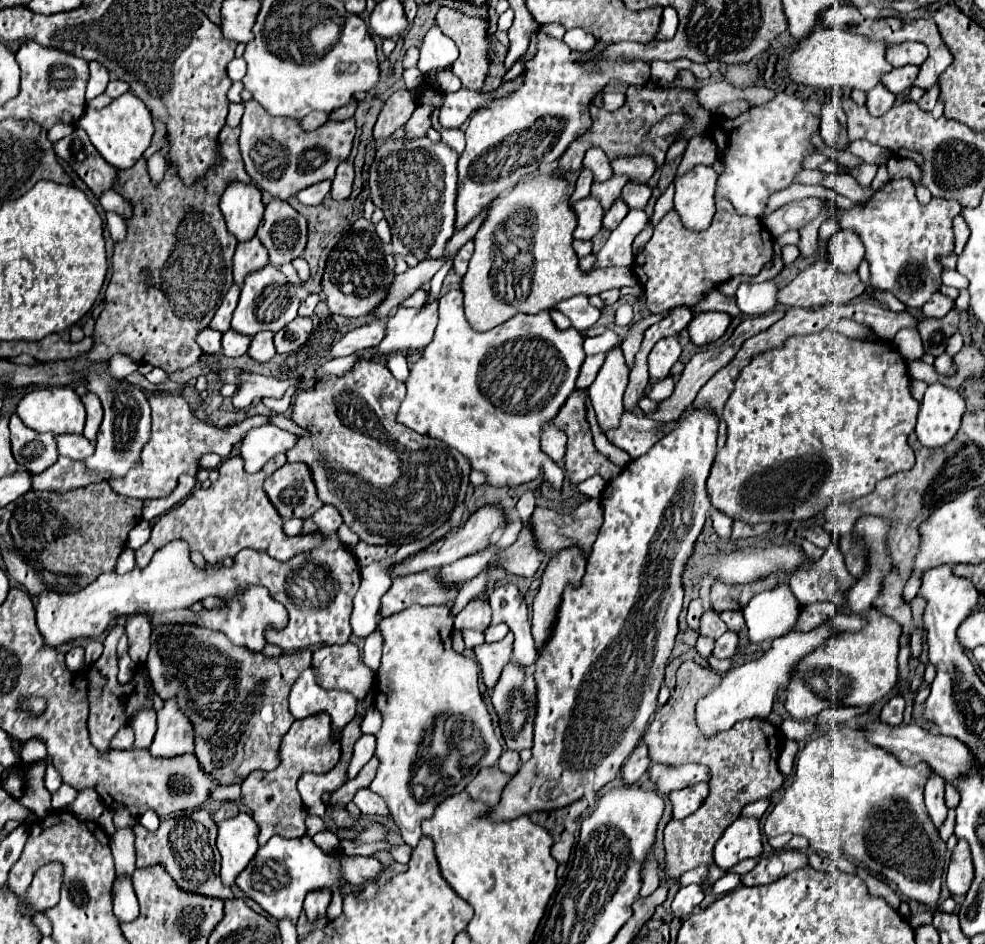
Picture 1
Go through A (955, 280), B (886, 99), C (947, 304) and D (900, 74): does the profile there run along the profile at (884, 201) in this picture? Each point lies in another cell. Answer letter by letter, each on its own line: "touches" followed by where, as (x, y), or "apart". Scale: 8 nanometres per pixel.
A: touches (940, 276)
B: apart
C: touches (928, 298)
D: apart

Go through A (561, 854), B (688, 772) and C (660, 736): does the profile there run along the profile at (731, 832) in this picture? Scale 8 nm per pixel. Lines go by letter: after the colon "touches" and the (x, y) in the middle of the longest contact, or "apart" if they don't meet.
A: apart
B: apart
C: touches (720, 837)

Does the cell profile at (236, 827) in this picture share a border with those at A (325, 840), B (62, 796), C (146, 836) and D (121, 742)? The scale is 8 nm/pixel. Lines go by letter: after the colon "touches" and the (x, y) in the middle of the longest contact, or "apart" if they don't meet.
A: apart
B: apart
C: touches (220, 858)
D: apart

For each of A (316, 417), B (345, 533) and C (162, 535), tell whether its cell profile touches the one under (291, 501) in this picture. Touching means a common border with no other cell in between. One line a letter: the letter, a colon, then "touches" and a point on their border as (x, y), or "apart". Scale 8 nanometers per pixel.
A: touches (312, 477)
B: apart
C: touches (268, 495)

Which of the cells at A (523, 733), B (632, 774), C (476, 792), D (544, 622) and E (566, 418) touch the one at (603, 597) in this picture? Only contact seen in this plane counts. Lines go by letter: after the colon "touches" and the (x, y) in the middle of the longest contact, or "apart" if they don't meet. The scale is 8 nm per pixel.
A: touches (535, 707)
B: touches (630, 754)
C: touches (501, 791)
D: touches (560, 601)
E: touches (615, 477)

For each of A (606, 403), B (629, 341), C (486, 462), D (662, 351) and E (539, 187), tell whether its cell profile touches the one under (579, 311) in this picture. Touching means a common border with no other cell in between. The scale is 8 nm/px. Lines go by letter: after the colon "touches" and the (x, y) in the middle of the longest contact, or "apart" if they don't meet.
A: apart
B: apart
C: touches (576, 329)
D: apart
E: touches (568, 298)

